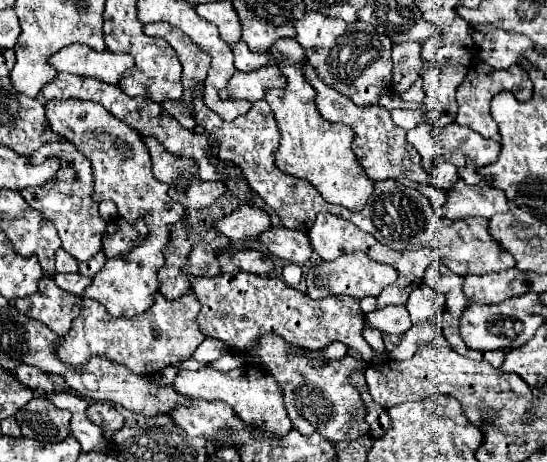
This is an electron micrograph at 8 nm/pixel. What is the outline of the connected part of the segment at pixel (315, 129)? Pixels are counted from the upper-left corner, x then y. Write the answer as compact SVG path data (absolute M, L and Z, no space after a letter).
M282 38L272 46L272 54L276 54L278 68L288 78L286 88L270 90L266 94L266 102L270 104L282 134L280 148L276 150L278 170L310 182L330 204L344 206L352 212L362 210L374 192L374 180L366 178L366 172L358 166L358 158L352 152L354 130L346 124L330 124L318 114L314 104L316 92L302 74L300 62L304 60L304 50L294 38Z

